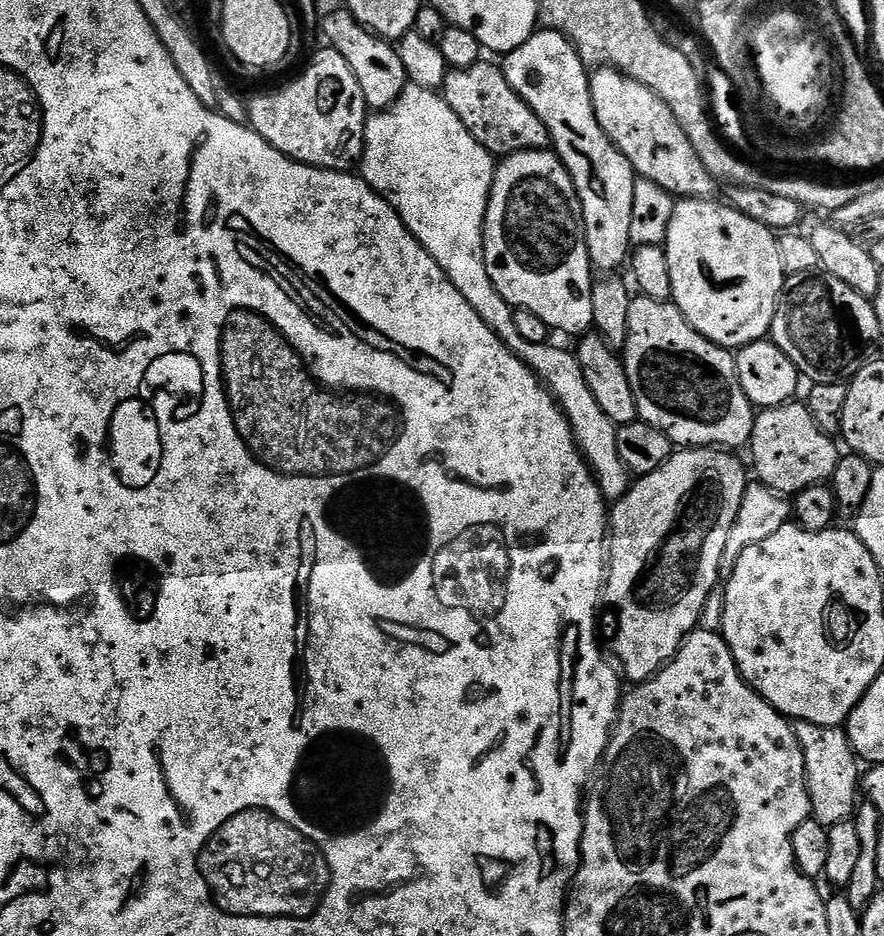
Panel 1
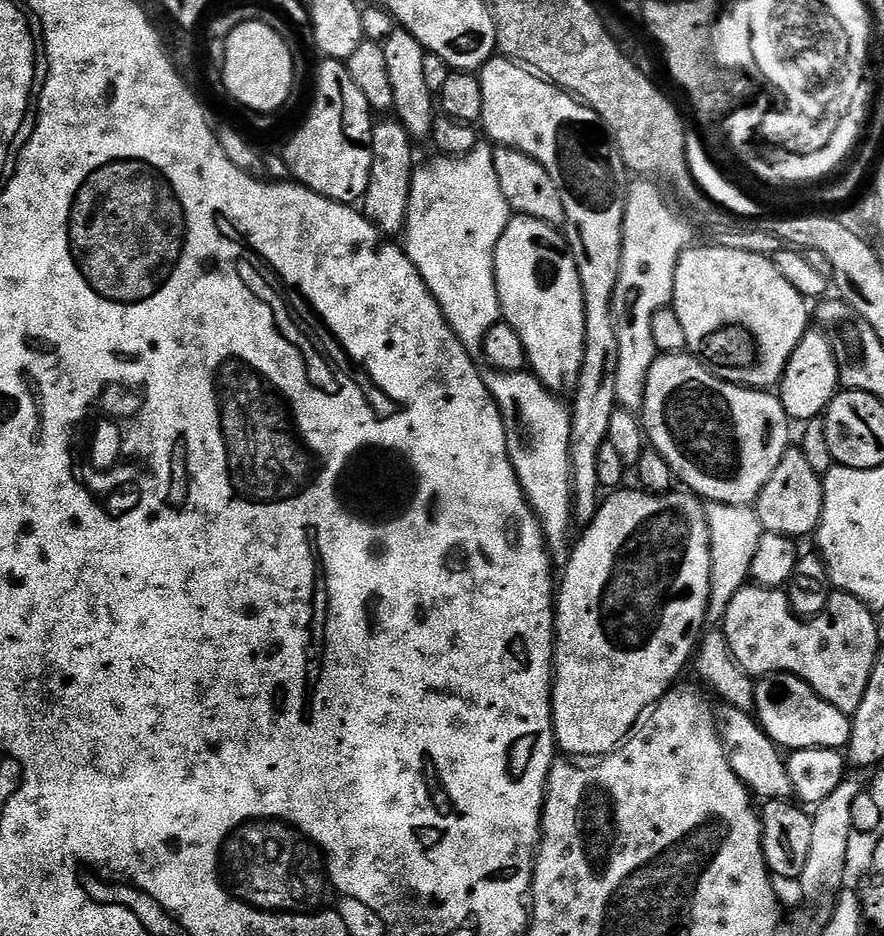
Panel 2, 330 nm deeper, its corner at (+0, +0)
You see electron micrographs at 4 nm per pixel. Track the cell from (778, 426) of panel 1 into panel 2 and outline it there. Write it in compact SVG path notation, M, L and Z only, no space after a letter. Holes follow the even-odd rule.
M792 446L786 454L782 454L778 470L770 474L770 482L766 482L754 507L764 532L801 538L800 536L811 537L819 528L823 505L824 481L821 473L816 472L814 466L810 466L810 462L806 462L804 451Z

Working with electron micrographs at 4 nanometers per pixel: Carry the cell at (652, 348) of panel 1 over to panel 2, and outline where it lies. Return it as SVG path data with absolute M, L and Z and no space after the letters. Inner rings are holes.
M684 352L657 355L650 366L642 427L651 447L672 468L673 477L713 505L755 505L790 447L790 421L779 395L726 382Z

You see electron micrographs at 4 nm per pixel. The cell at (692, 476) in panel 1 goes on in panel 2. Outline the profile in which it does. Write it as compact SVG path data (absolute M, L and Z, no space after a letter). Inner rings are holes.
M616 490L611 493L612 496L601 503L598 514L594 514L594 518L583 529L584 532L580 536L580 541L571 545L568 553L568 562L563 565L562 572L564 572L564 581L559 581L558 591L554 596L554 611L556 613L556 646L554 649L554 675L552 678L552 729L556 732L556 746L557 749L565 757L580 758L576 756L592 756L588 758L603 758L609 752L613 752L615 748L620 747L625 740L628 739L630 733L637 727L638 721L649 710L656 707L657 702L668 693L669 690L677 683L676 680L680 676L680 671L684 667L689 667L690 661L693 659L694 653L702 639L702 633L706 628L706 617L708 614L708 599L710 598L710 582L712 581L712 543L710 542L710 530L708 529L708 514L709 509L706 507L705 501L701 500L699 496L687 490L671 490L664 495L656 495L648 491L636 490L636 492L624 492L625 490Z

